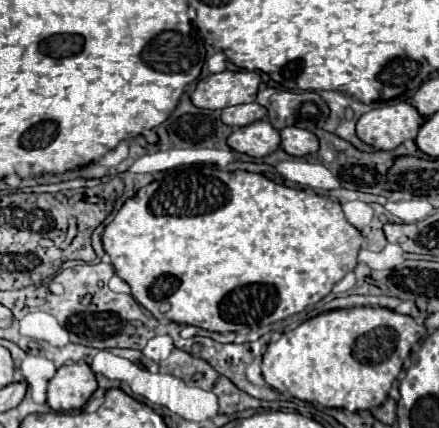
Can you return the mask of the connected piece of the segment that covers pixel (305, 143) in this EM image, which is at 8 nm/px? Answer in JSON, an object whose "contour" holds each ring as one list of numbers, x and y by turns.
{"contour":[[287,127,281,131,281,147,285,149,285,153,289,153,293,157,303,157,309,153,315,153,319,149,319,141,307,129]]}

